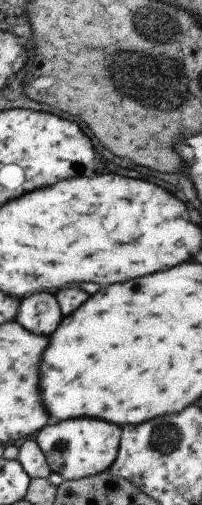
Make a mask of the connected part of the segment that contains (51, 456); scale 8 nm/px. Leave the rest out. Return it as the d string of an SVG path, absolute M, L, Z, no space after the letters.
M78 417L69 421L48 423L35 435L35 443L41 453L44 453L51 472L59 473L64 480L76 480L109 469L117 457L120 433L120 427L111 422Z

